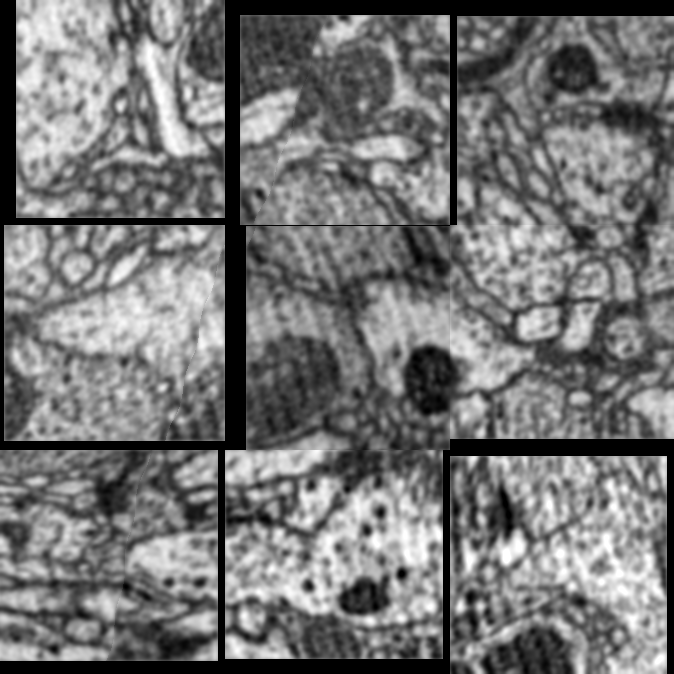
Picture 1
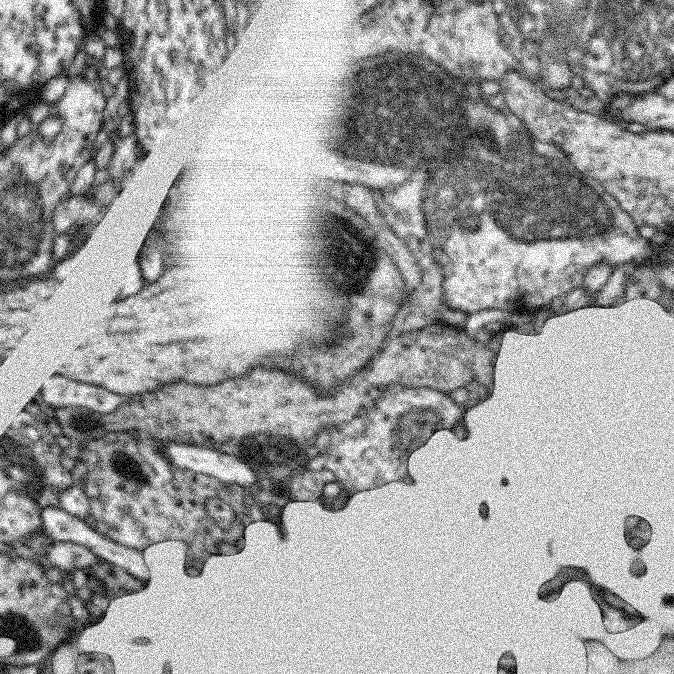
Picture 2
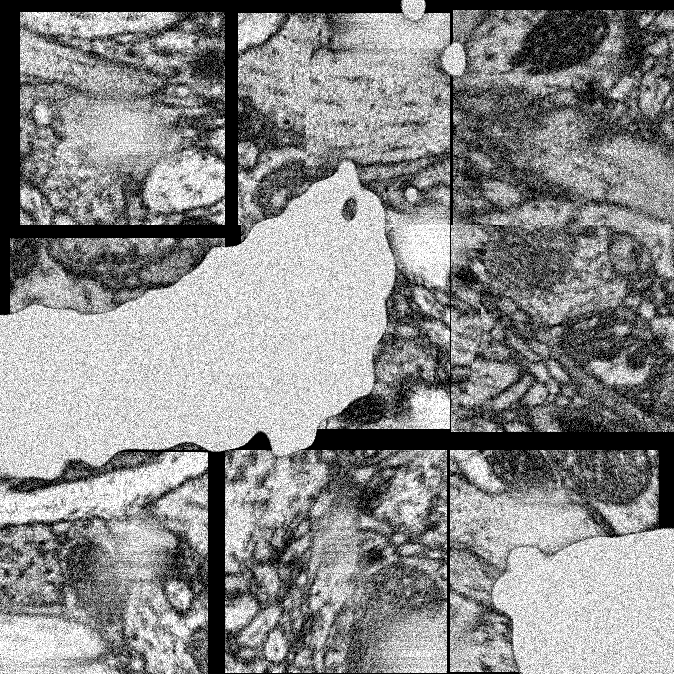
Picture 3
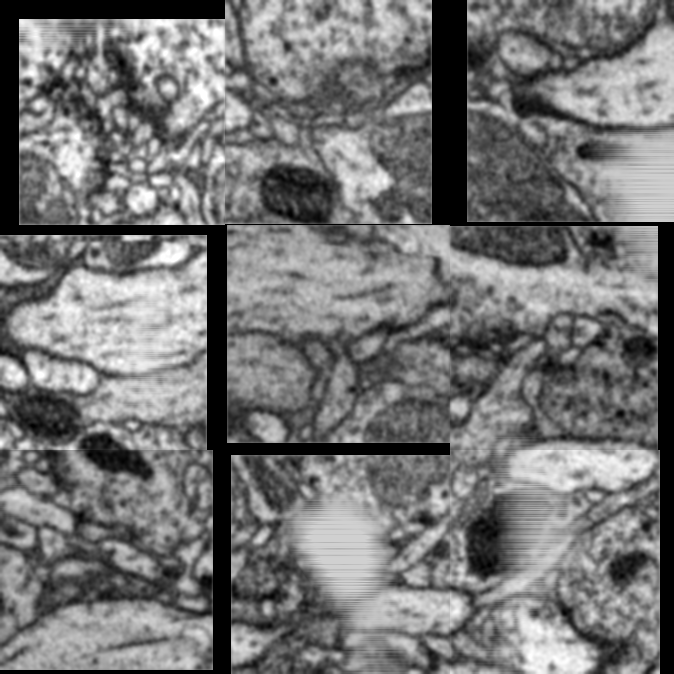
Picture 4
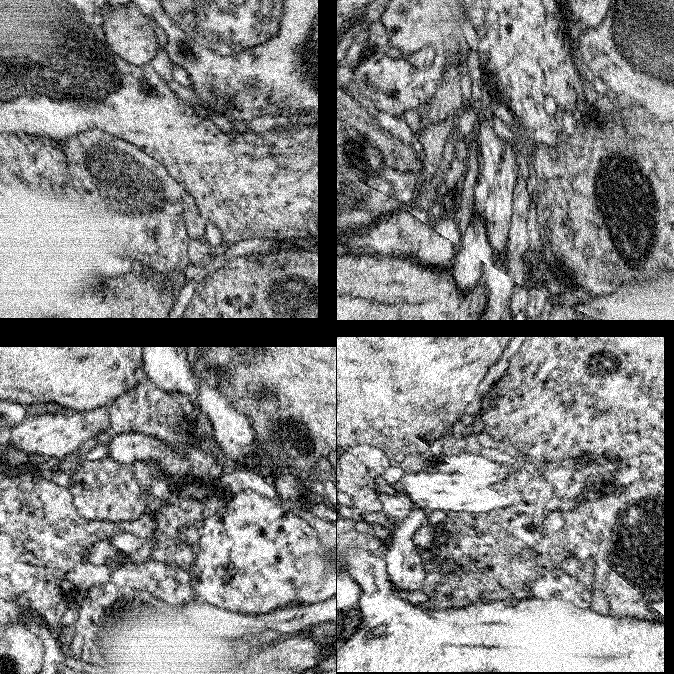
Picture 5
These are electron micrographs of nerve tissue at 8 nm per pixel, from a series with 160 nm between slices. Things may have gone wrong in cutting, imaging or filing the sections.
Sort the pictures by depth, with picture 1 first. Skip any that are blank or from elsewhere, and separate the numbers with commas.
1, 5, 2, 4, 3

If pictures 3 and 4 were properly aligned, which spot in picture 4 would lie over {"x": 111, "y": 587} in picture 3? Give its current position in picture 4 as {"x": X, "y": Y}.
{"x": 530, "y": 401}

